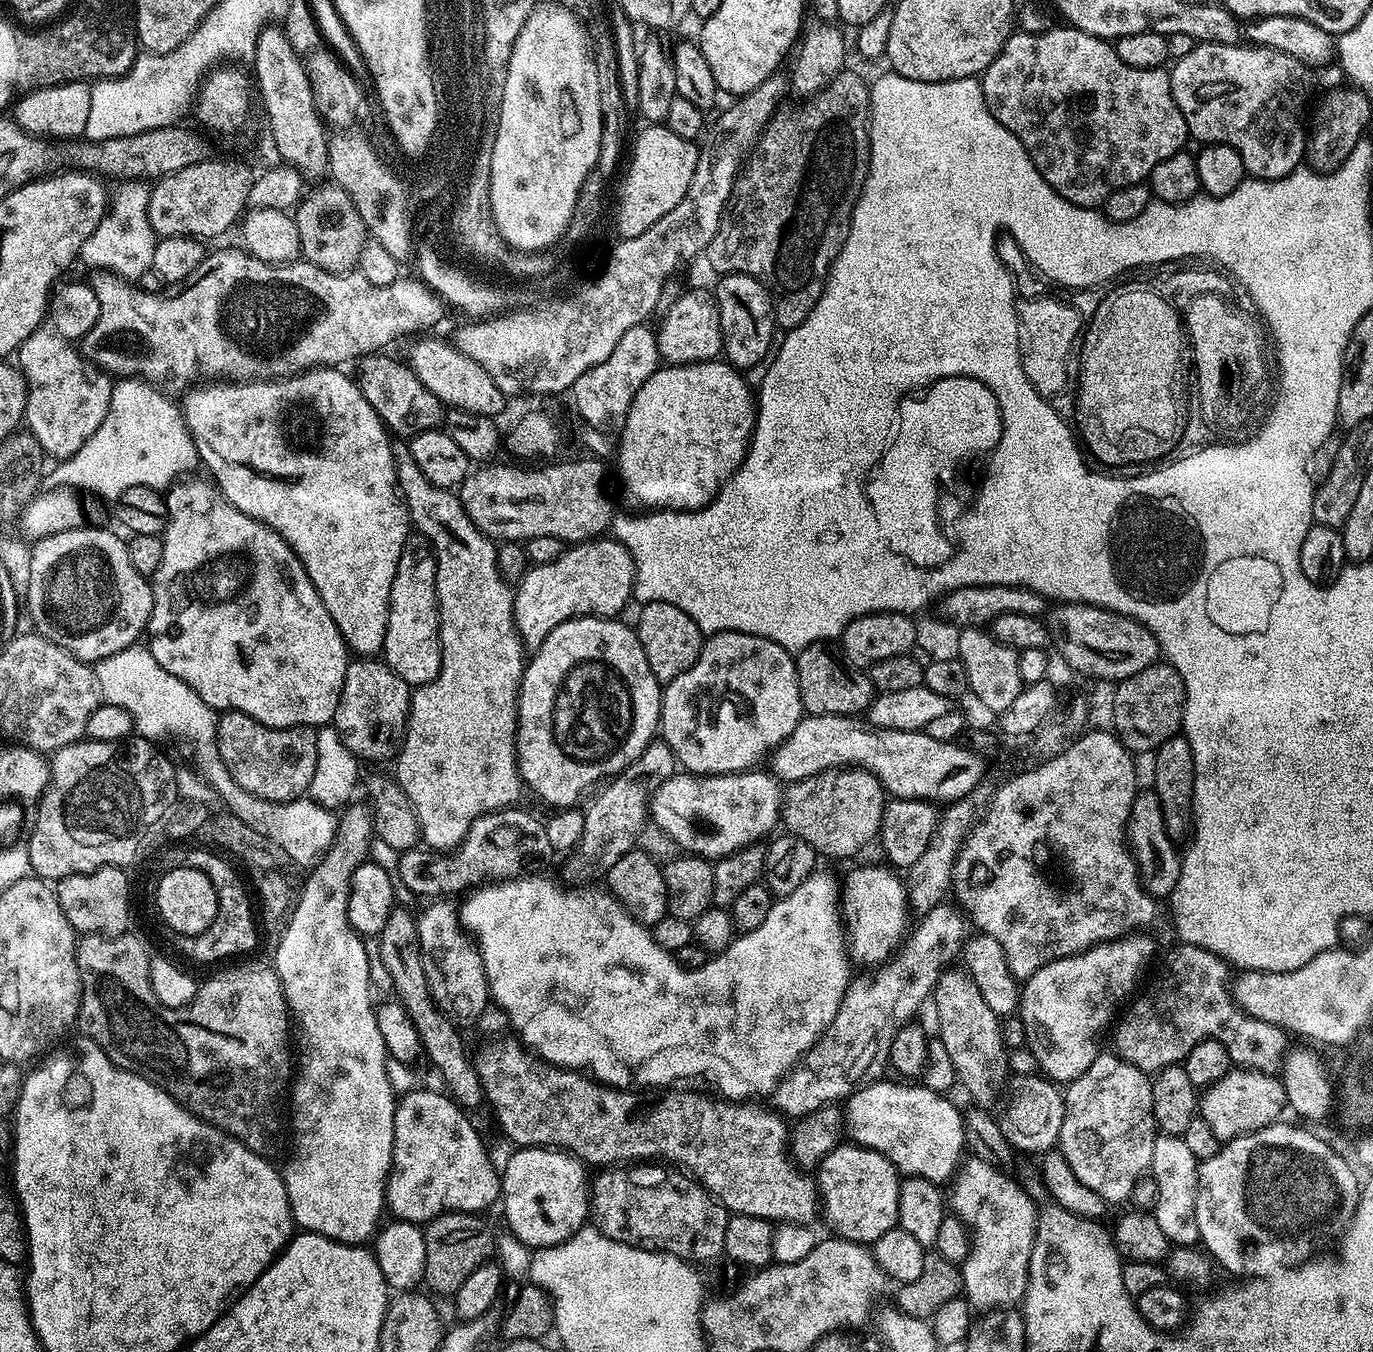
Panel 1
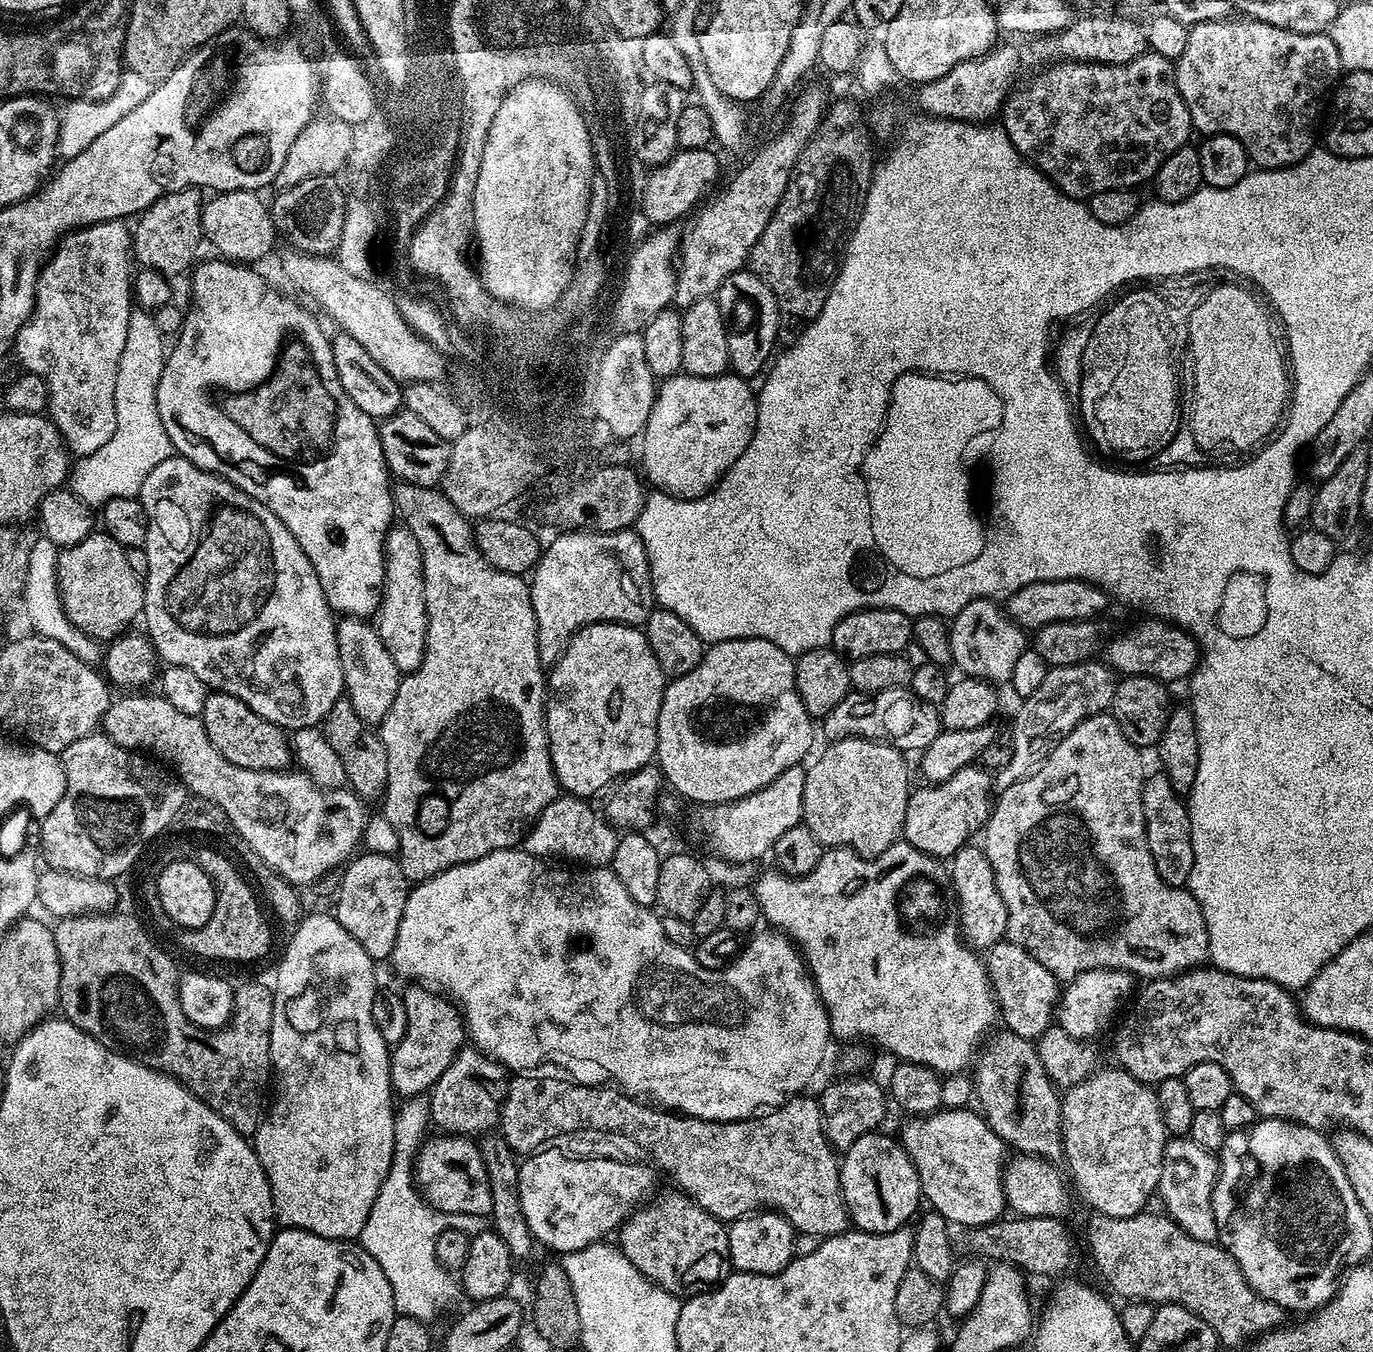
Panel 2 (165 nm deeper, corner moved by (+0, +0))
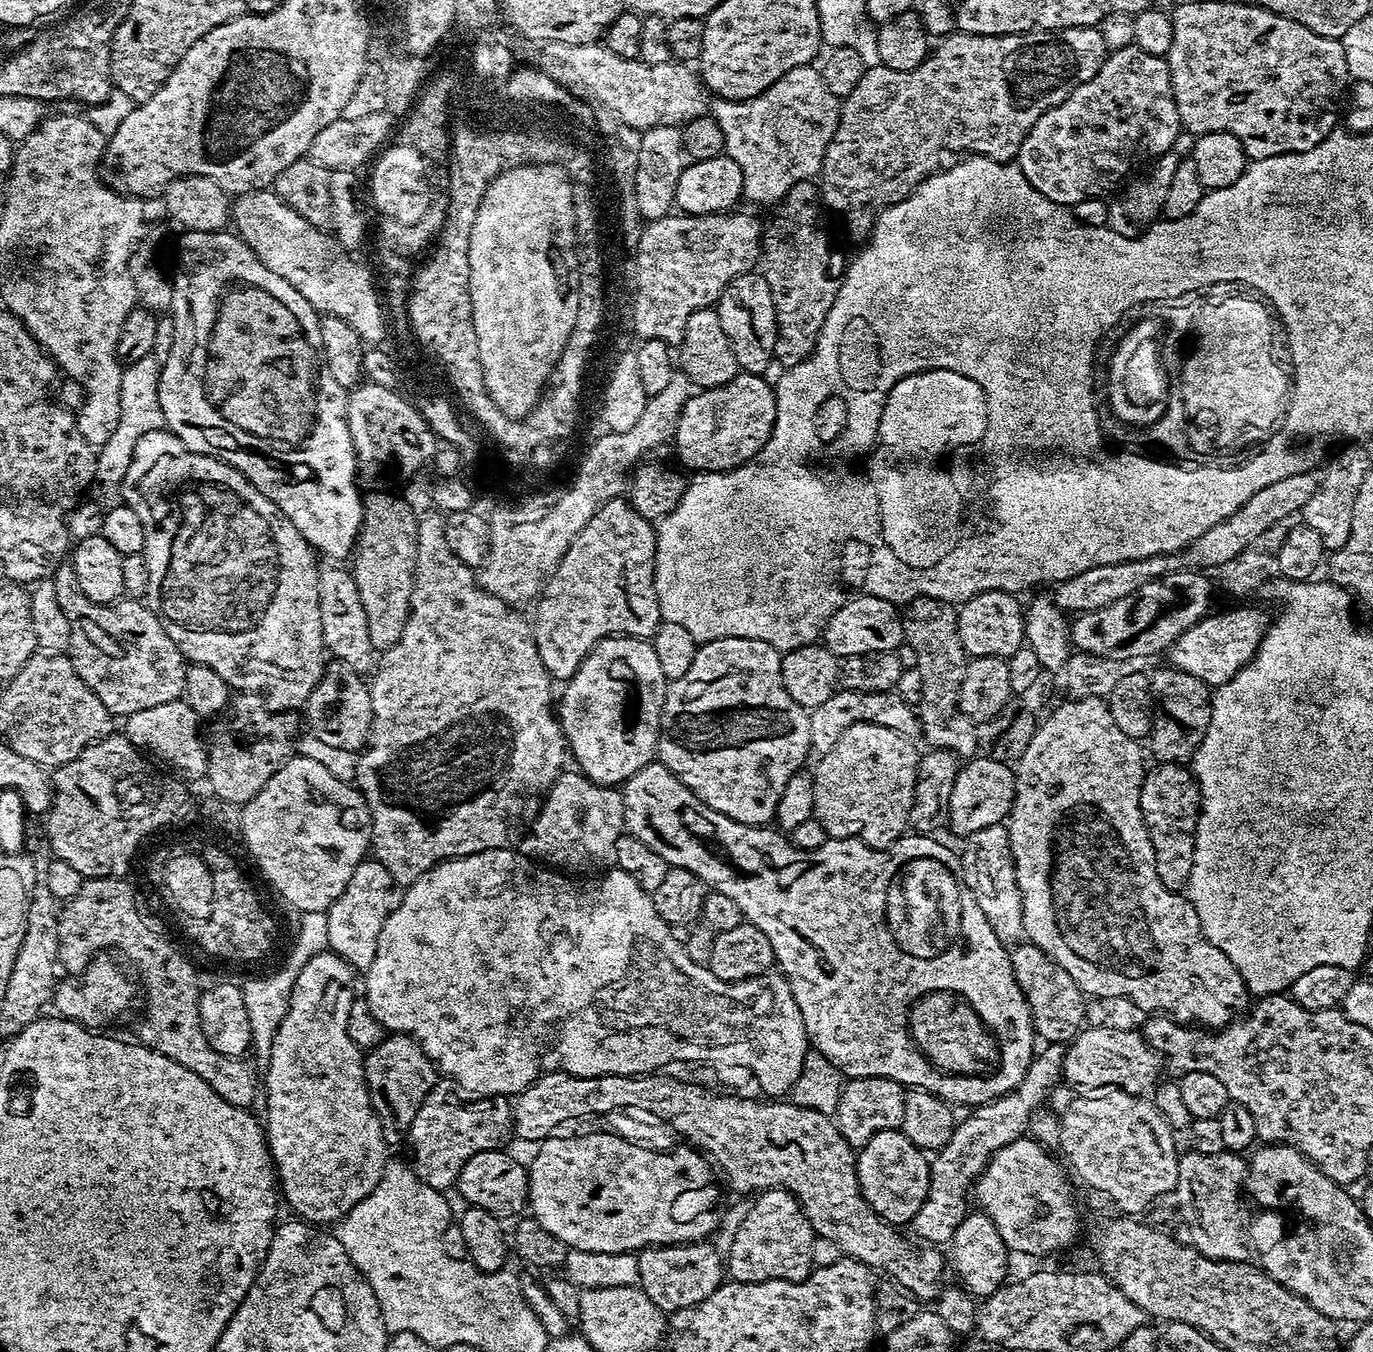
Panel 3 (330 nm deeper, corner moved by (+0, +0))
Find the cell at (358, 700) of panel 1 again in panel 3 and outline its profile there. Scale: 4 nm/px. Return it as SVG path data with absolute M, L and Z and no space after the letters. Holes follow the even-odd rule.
M324 562L319 565L318 618L322 618L322 638L331 659L346 662L356 672L368 674L378 659L378 650L370 642L366 622L366 606L362 606L362 594L358 594L356 579L340 562Z

